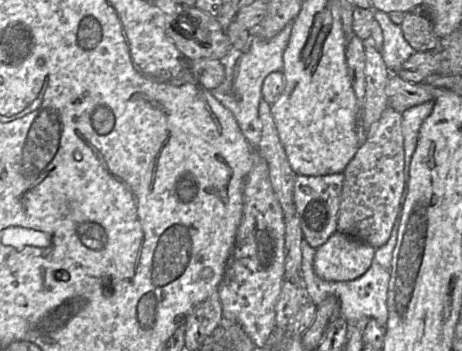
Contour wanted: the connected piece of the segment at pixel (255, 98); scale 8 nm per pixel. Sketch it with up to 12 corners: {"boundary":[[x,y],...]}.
{"boundary":[[292,23],[247,52],[231,46],[210,92],[252,147],[262,135],[263,81],[282,71]]}

